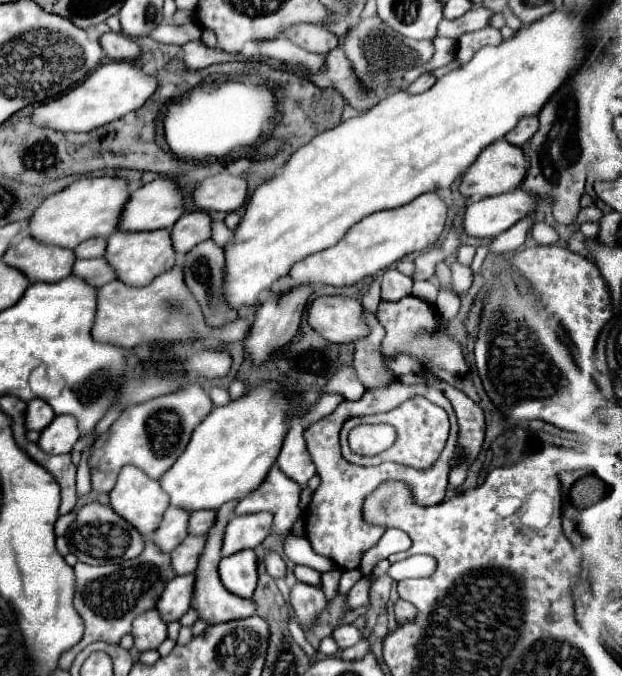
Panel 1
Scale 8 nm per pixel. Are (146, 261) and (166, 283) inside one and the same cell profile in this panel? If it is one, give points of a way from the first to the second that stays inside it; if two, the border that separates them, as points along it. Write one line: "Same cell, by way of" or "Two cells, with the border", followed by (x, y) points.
Two cells, with the border (117, 279), (132, 287), (148, 286), (157, 276), (168, 272), (178, 261)

